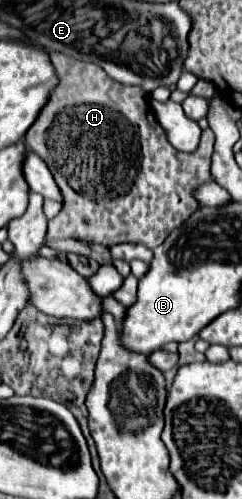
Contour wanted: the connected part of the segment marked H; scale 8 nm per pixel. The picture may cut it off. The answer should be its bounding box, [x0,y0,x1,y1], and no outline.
[24,53,214,249]

